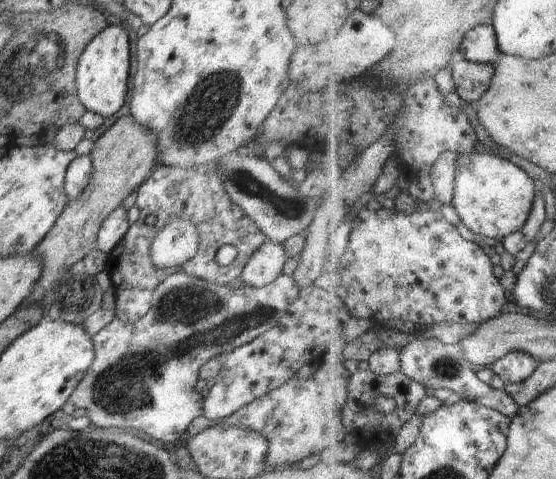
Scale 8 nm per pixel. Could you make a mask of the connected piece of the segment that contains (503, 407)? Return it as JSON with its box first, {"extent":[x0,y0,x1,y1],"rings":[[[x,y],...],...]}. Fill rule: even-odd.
{"extent":[401,336,520,419],"rings":[[[419,336],[417,340],[413,340],[411,344],[405,346],[401,350],[403,372],[408,374],[413,380],[428,386],[428,388],[449,388],[459,392],[463,399],[478,402],[486,407],[494,407],[507,414],[513,419],[519,414],[520,406],[515,399],[509,394],[507,389],[489,390],[486,382],[483,382],[475,370],[467,352],[463,350],[463,346],[449,345],[435,338],[424,338]]]}

